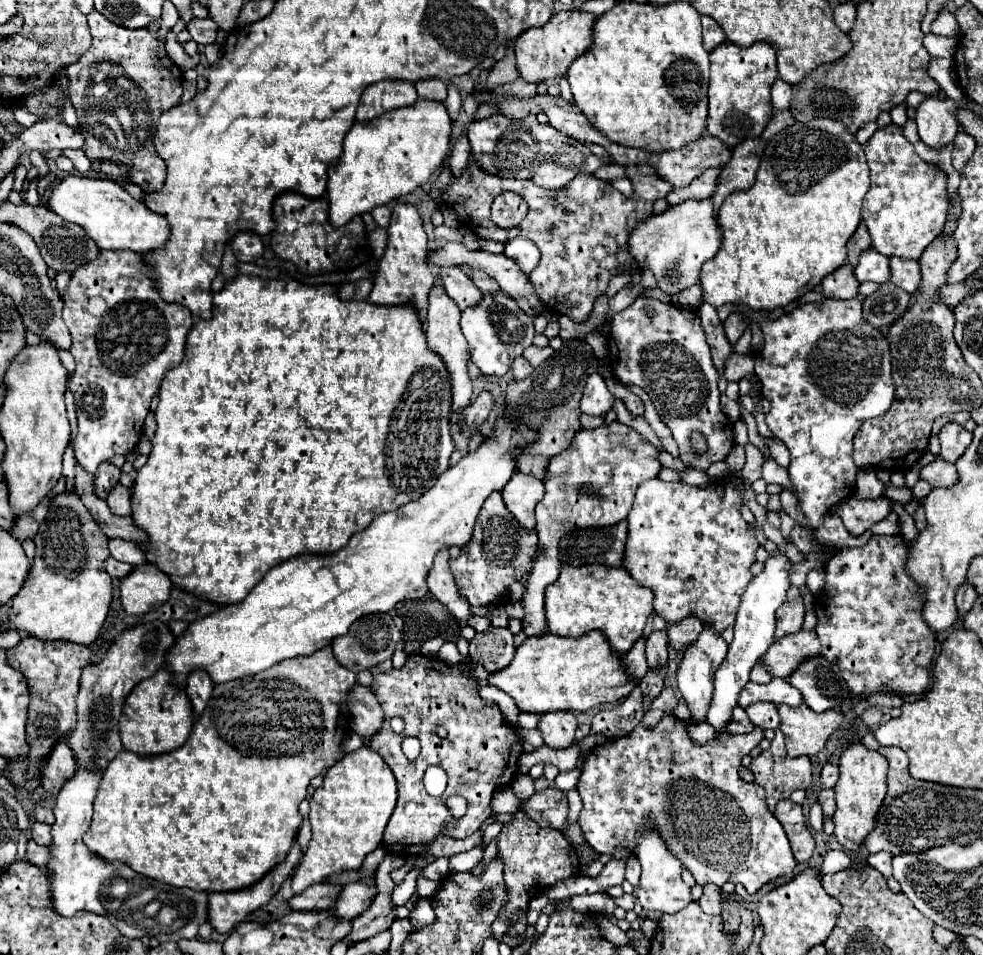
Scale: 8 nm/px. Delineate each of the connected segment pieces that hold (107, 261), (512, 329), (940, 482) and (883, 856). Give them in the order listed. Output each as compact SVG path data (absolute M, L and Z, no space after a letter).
M102 250L100 258L72 274L64 294L64 322L72 334L70 354L76 360L76 372L70 378L70 390L76 400L78 436L74 440L76 462L86 472L94 474L100 462L116 454L126 454L136 448L144 418L150 412L150 402L156 396L164 374L170 366L178 366L184 356L186 334L194 324L192 312L182 304L162 300L156 288L152 266L130 250Z
M504 292L484 294L484 298L476 306L468 306L462 310L462 334L470 344L470 358L486 376L504 376L514 358L522 356L522 352L532 344L534 324L532 318L518 308L518 304L506 296Z
M936 458L934 462L926 464L922 470L920 470L920 478L926 480L930 486L952 486L956 480L958 480L958 474L956 474L956 466L942 460L942 458Z
M886 852L870 854L870 856L866 858L866 862L868 862L872 868L880 870L886 878L890 878L890 876L892 876L892 870L890 870L890 860L892 860L892 856L890 856L890 854L886 854Z

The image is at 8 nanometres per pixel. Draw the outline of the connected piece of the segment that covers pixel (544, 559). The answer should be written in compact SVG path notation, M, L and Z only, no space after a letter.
M618 420L602 424L600 428L578 430L570 446L562 454L550 458L544 474L546 494L536 504L538 550L532 560L532 570L526 576L524 596L520 598L524 608L522 632L526 636L542 636L546 632L544 592L562 570L560 540L578 528L622 522L632 508L636 488L642 482L656 478L660 468L658 448Z

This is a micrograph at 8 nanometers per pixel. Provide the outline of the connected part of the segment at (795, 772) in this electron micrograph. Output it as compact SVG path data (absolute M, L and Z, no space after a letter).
M776 730L770 748L752 758L748 766L754 780L766 790L768 808L774 812L776 804L788 798L794 790L808 790L812 782L812 764L808 756L790 758L784 748L784 734Z

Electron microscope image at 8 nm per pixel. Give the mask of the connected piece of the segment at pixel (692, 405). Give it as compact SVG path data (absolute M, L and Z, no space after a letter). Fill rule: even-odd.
M640 296L612 318L608 350L614 376L622 384L636 384L648 392L656 412L660 412L662 422L672 430L672 436L680 448L680 458L686 466L706 470L712 462L728 456L730 448L734 446L734 424L720 410L718 372L714 370L710 346L706 342L698 312ZM646 308L652 308L654 314L650 316ZM690 430L700 430L706 436L710 444L706 454L692 454L688 442Z

